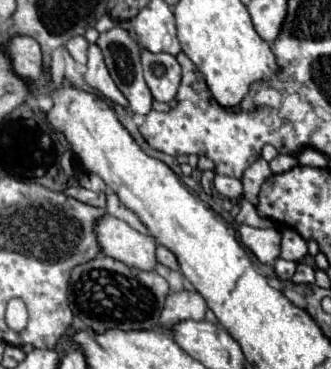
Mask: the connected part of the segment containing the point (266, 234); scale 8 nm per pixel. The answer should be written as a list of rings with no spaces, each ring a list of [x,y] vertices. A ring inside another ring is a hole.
[[[240,226],[238,234],[240,234],[244,246],[250,248],[262,264],[272,264],[280,256],[280,232],[278,230]]]

